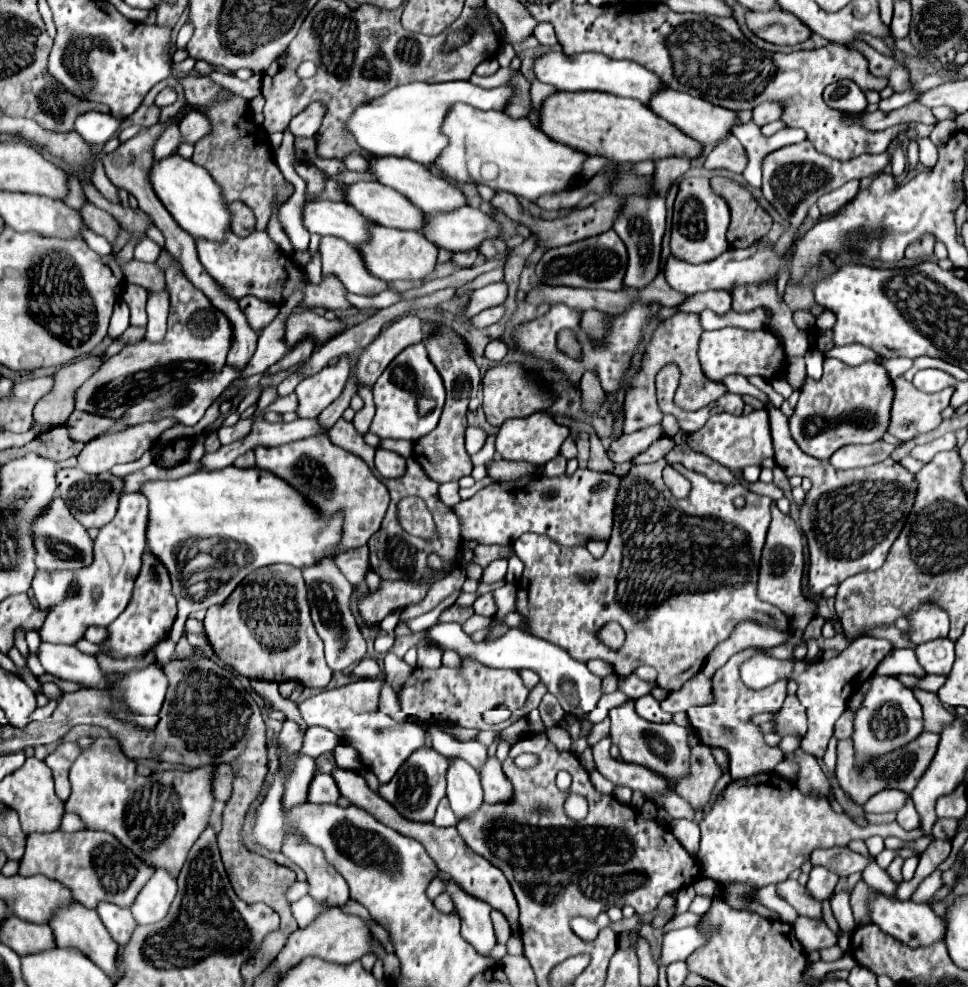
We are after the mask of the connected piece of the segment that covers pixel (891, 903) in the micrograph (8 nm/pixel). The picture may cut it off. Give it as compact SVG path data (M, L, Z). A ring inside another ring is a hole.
M870 894L866 898L870 920L880 926L882 932L894 936L896 940L918 948L918 946L928 946L938 942L944 936L944 920L932 912L928 904L918 904L912 900L898 900L894 896L884 896L884 894Z

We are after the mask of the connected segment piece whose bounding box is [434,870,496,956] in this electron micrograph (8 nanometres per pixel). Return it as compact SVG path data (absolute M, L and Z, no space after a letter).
M436 872L434 878L440 878L444 882L444 892L452 898L454 910L462 920L462 936L466 942L470 942L478 954L488 954L496 946L492 922L490 922L490 912L492 906L476 900L474 896L466 894L452 876L446 872Z

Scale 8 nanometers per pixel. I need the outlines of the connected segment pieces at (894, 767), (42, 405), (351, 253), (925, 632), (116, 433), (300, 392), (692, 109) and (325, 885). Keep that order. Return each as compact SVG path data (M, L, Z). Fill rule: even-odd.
M922 732L918 738L914 738L908 746L902 746L886 756L880 756L876 760L868 760L862 764L860 768L860 776L858 776L858 768L856 768L856 758L854 758L854 746L852 740L840 740L838 742L838 762L836 762L836 778L842 786L842 790L856 802L856 804L864 804L870 796L874 796L880 790L886 788L896 788L902 790L906 794L912 792L912 788L916 786L916 782L920 780L920 776L924 774L924 768L928 768L934 752L936 752L936 744L938 744L938 734L932 732Z
M86 356L76 362L58 368L52 374L54 386L52 390L36 404L34 420L40 424L62 424L76 402L76 390L104 364L104 356Z
M324 236L320 238L320 260L322 260L322 276L334 276L342 282L348 292L374 296L382 290L390 288L384 280L376 280L368 276L364 262L360 262L360 252L348 244L346 240Z
M924 602L918 606L918 610L910 612L908 622L910 622L908 638L914 644L922 644L922 642L936 640L936 638L946 638L950 630L948 612L932 602Z
M158 420L156 424L140 424L140 426L134 426L134 428L122 428L122 430L112 430L110 434L106 436L98 436L94 440L90 440L84 450L80 452L78 456L78 466L90 474L90 476L98 476L102 472L108 472L112 466L116 464L126 464L126 462L134 462L138 460L150 446L154 440L158 440L158 436L174 426L176 422L174 420Z
M344 354L338 358L338 364L322 368L318 374L308 376L304 382L296 386L298 418L316 418L342 394L344 384L350 376L350 372L342 368L342 364L346 364Z
M662 86L660 90L656 90L648 102L648 108L662 116L666 122L674 124L678 130L682 130L686 136L698 140L700 144L712 144L712 142L718 142L726 132L730 132L730 128L738 122L738 114L736 112L728 112L720 106L714 106L714 104L708 104L706 100L702 98L694 98L686 92L678 92L678 90L672 90L668 86Z
M288 836L288 844L284 846L282 854L306 872L310 884L308 894L318 904L340 908L348 902L346 880L324 860L324 856L320 856L318 848L312 848L312 844L304 844L304 840L296 840L296 836Z

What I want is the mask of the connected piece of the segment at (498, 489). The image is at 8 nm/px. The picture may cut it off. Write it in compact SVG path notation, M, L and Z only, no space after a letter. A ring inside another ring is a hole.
M576 470L572 476L560 474L560 476L522 476L514 482L492 482L490 486L478 490L472 498L460 500L454 506L456 516L460 518L462 526L462 540L464 542L476 542L476 544L498 544L498 546L510 546L518 536L524 532L538 532L554 538L562 546L584 546L588 538L604 538L608 540L612 532L612 514L614 514L614 498L616 488L620 484L620 478L608 472L594 472L594 470ZM554 488L558 494L554 500L544 500L542 494Z

